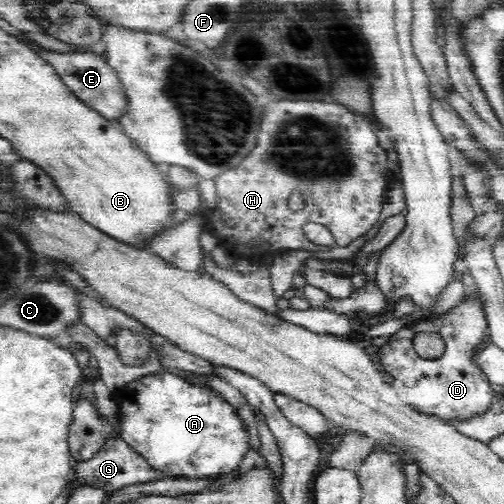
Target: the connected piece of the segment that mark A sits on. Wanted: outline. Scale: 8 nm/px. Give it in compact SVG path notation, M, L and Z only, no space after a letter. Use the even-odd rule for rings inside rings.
M172 373L144 375L115 387L113 398L118 406L119 435L160 472L174 476L216 476L237 468L247 451L247 435L242 420L219 393L208 387L191 385Z

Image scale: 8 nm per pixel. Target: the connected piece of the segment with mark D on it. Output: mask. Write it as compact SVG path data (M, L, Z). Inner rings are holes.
M466 288L459 302L442 312L436 319L426 319L404 326L389 336L388 342L380 347L379 370L388 374L390 387L398 395L398 402L423 418L440 419L444 423L468 423L469 420L488 415L493 404L498 402L494 384L481 367L481 352L489 346L489 319L486 316L486 298L480 289ZM417 332L437 332L445 340L445 349L440 358L424 360L412 348Z

